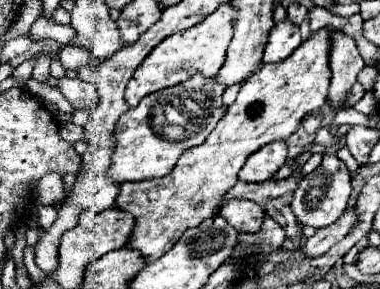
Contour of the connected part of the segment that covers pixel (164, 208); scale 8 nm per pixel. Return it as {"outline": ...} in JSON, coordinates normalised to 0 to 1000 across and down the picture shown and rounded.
{"outline":[[[845,100],[824,114],[818,135],[797,142],[755,211],[692,225],[639,287],[618,356],[566,453],[555,453],[524,509],[492,516],[445,606],[324,633],[308,716],[355,744],[355,785],[329,855],[366,869],[387,903],[408,903],[471,834],[482,799],[571,744],[582,682],[624,633],[624,599],[655,536],[713,488],[755,481],[782,453],[808,391],[839,377],[861,349],[871,273],[866,163],[866,100]]]}

